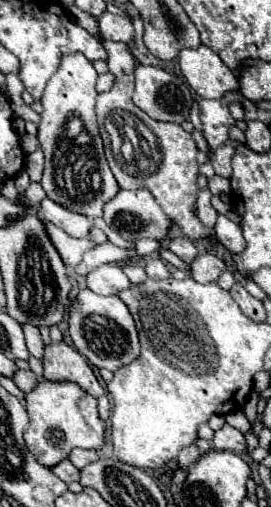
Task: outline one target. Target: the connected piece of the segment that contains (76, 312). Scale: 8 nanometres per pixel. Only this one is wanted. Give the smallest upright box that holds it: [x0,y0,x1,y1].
[70,289,140,371]

